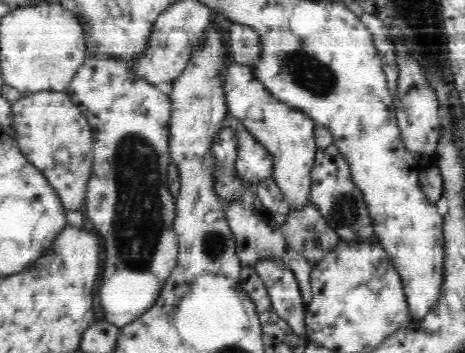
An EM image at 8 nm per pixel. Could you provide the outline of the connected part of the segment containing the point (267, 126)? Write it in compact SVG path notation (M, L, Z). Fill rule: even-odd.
M234 63L229 68L228 95L229 114L239 118L250 134L266 147L273 162L273 177L281 191L283 204L290 214L300 214L311 205L311 170L317 151L314 142L315 122L310 117L270 98L260 83L250 75L248 66Z

